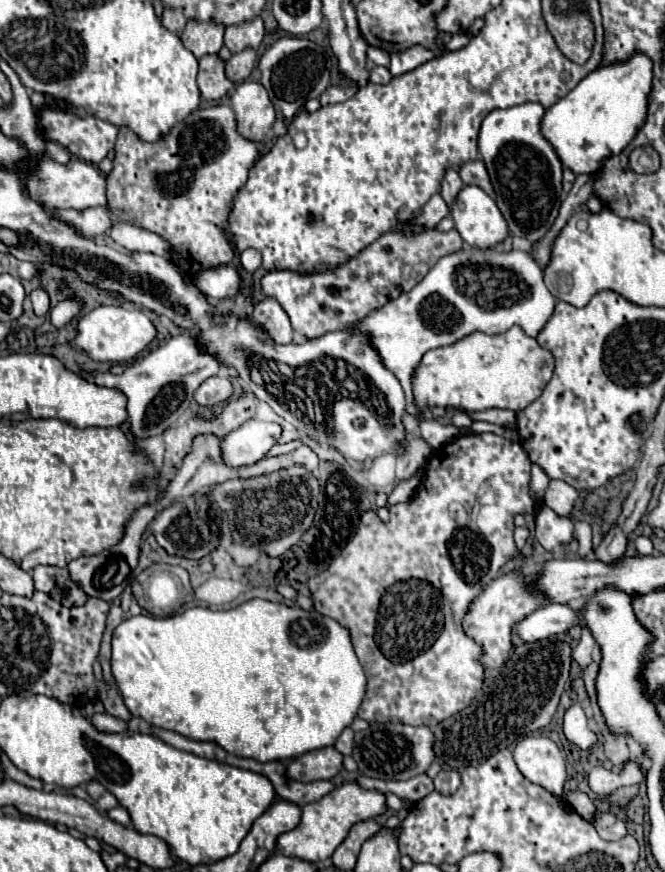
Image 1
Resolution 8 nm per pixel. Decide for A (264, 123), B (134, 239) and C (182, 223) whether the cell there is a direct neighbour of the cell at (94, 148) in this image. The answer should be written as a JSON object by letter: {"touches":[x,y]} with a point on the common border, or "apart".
{"A":"apart","B":"apart","C":{"touches":[116,138]}}

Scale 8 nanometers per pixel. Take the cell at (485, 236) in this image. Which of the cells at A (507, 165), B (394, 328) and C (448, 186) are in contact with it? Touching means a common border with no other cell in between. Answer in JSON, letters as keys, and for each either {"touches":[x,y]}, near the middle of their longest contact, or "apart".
{"A":{"touches":[502,214]},"B":{"touches":[480,247]},"C":{"touches":[457,196]}}

